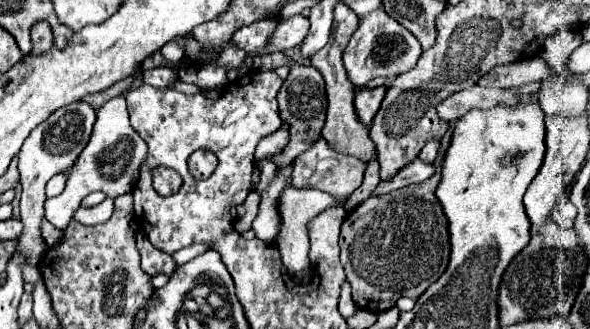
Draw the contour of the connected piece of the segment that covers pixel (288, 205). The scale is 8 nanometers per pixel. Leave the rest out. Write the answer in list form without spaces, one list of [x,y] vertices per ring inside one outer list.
[[[291,185],[283,191],[283,197],[281,197],[281,205],[279,205],[279,213],[281,213],[281,221],[283,221],[283,227],[281,227],[281,233],[279,233],[279,239],[277,239],[277,247],[281,251],[281,257],[283,257],[283,265],[287,267],[291,279],[295,279],[295,283],[309,283],[311,277],[313,277],[313,267],[311,267],[311,261],[307,257],[307,251],[309,251],[309,237],[307,237],[307,223],[319,215],[323,209],[327,207],[333,207],[333,205],[339,205],[331,195],[325,195],[321,191],[311,191],[311,189],[293,189]]]

